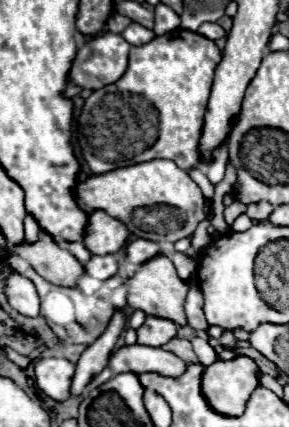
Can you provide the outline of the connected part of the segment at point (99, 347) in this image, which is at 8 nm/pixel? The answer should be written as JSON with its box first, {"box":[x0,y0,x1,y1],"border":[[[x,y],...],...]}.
{"box":[72,310,126,394],"border":[[[114,310],[114,316],[110,318],[106,330],[100,334],[100,338],[94,344],[90,344],[82,352],[80,360],[76,362],[72,394],[82,394],[86,384],[92,380],[92,376],[96,376],[98,372],[102,372],[108,366],[108,358],[124,328],[126,328],[126,314],[122,310]]]}

